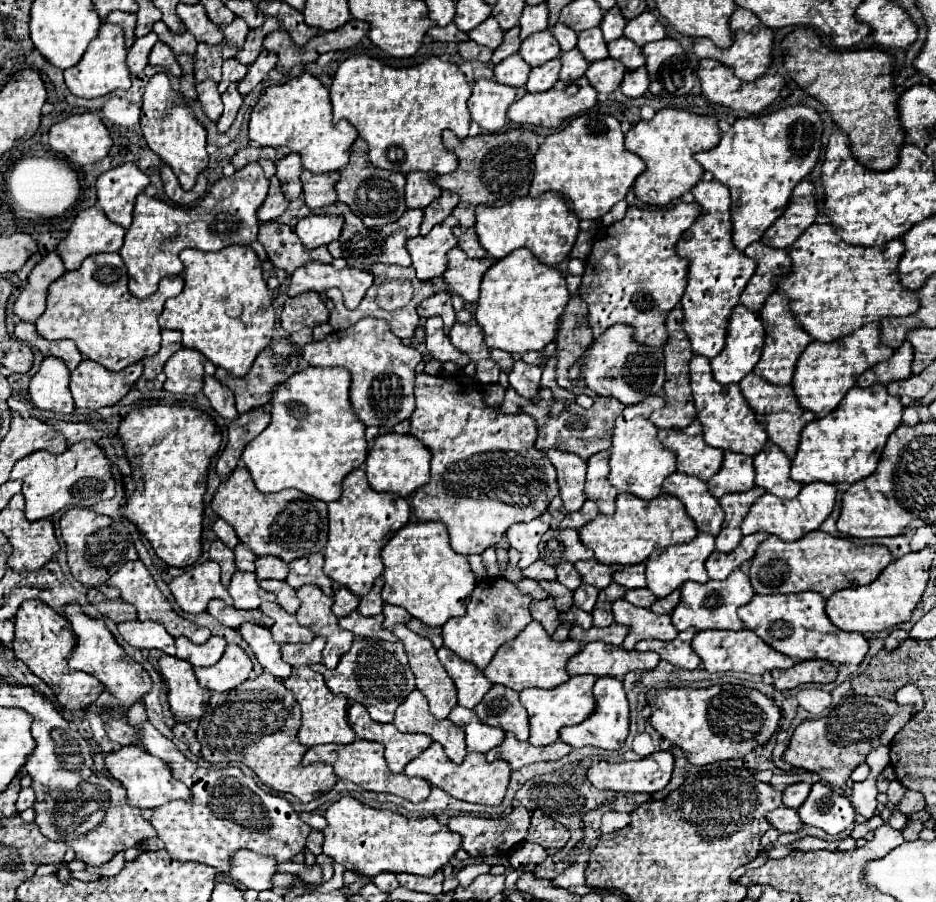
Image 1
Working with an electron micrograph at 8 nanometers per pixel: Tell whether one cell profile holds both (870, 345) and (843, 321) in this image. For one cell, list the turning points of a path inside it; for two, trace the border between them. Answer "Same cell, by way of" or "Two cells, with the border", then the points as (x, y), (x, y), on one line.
Two cells, with the border (814, 340), (822, 342), (836, 341), (860, 329), (863, 325), (878, 322)

